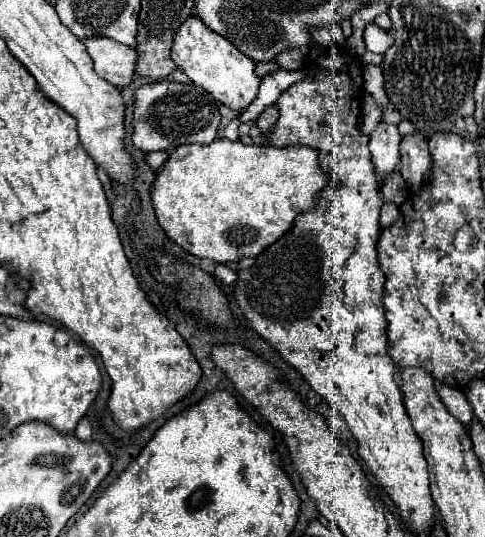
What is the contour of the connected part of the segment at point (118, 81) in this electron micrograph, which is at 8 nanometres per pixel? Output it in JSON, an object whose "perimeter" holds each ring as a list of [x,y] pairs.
{"perimeter":[[[91,38],[85,40],[87,52],[95,62],[95,72],[117,88],[125,88],[133,82],[139,54],[135,48],[127,48],[115,40]]]}

